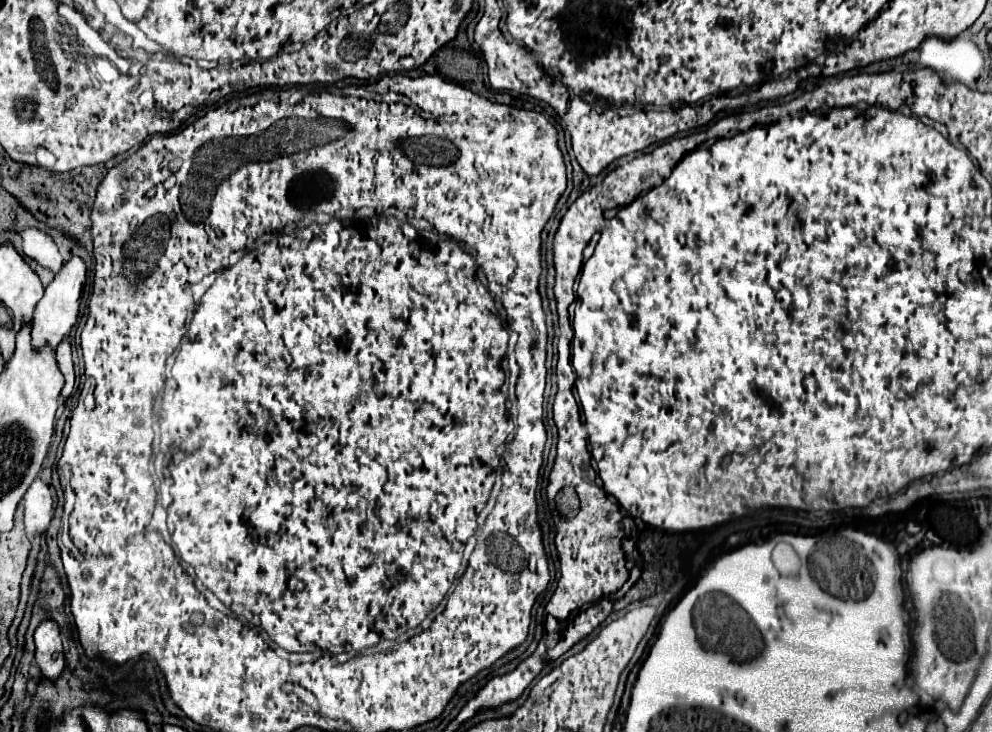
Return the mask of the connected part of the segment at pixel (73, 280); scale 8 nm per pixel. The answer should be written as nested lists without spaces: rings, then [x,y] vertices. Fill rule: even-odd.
[[[72,257],[60,269],[60,273],[54,277],[54,281],[46,287],[44,297],[36,305],[34,319],[32,319],[32,347],[34,349],[42,349],[46,345],[50,349],[56,349],[70,335],[70,331],[72,331],[72,327],[76,325],[76,319],[78,319],[78,311],[80,311],[80,291],[82,291],[84,279],[86,279],[84,261],[80,257]]]

